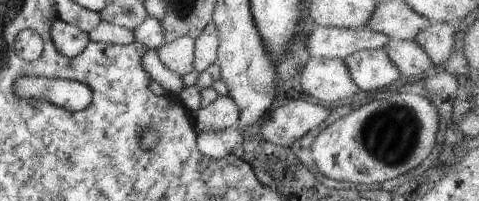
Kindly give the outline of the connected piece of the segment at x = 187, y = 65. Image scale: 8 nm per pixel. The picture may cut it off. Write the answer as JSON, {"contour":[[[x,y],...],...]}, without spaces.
{"contour":[[[179,36],[173,42],[163,43],[155,51],[159,62],[177,76],[182,77],[193,70],[195,42],[189,36]]]}

